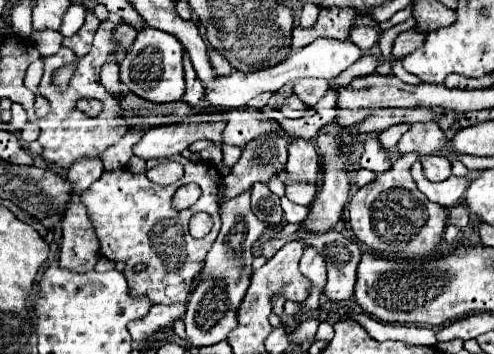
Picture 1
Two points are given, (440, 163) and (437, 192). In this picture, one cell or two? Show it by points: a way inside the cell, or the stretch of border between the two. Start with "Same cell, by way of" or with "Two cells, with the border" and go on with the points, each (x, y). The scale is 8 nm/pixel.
Two cells, with the border (420, 160), (421, 165), (423, 166), (423, 173), (429, 181), (439, 182), (448, 179), (452, 175)

